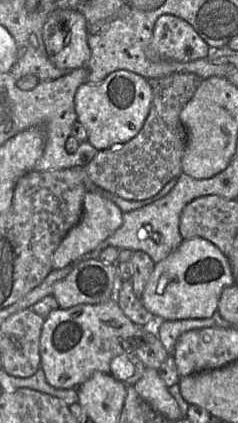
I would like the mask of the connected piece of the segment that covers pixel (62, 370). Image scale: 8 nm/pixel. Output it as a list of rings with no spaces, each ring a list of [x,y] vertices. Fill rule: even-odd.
[[[111,299],[102,304],[80,304],[69,309],[57,309],[45,318],[40,336],[40,368],[47,382],[58,389],[77,389],[94,373],[111,374],[112,361],[120,356],[135,354],[141,344],[143,326],[133,323],[121,310],[117,301]]]

